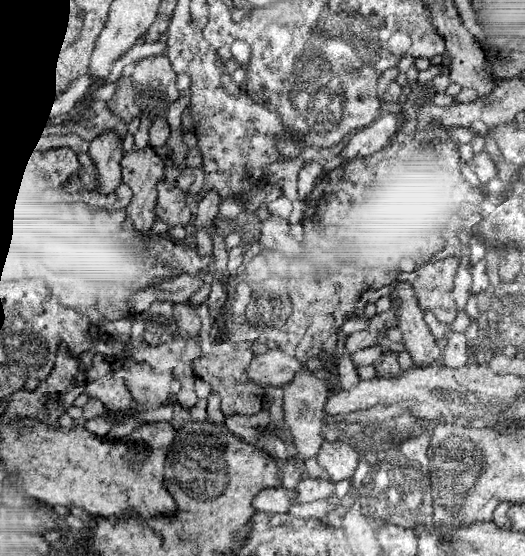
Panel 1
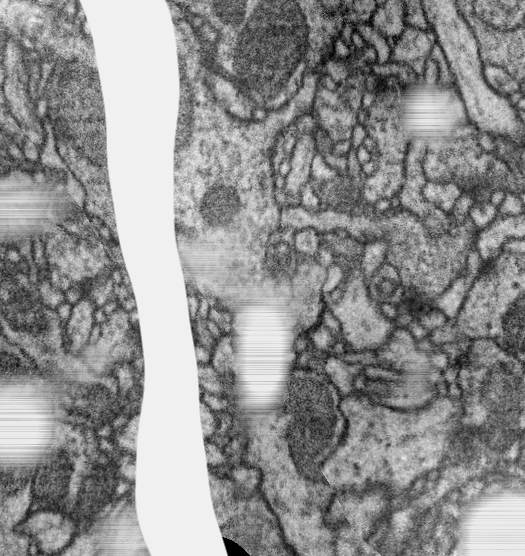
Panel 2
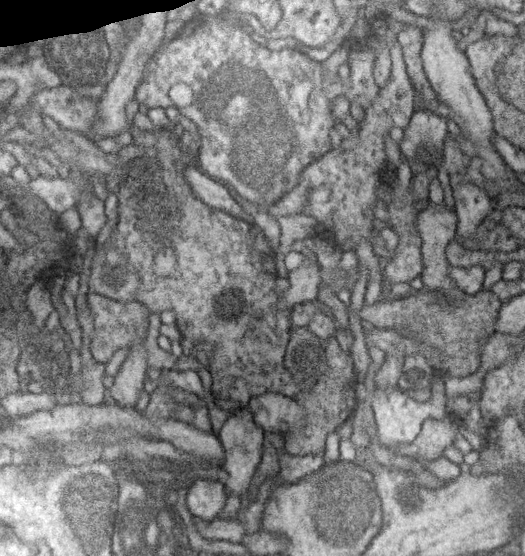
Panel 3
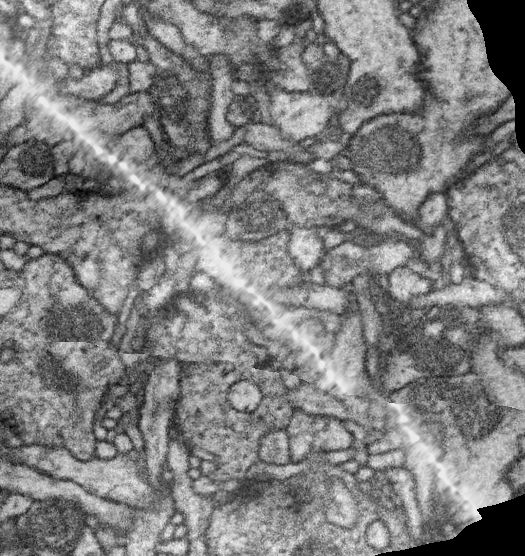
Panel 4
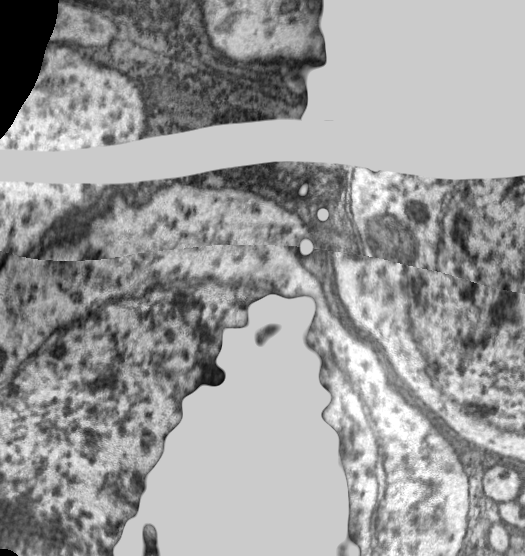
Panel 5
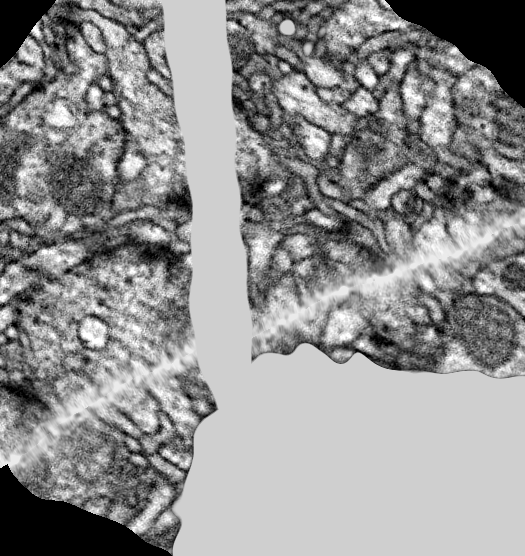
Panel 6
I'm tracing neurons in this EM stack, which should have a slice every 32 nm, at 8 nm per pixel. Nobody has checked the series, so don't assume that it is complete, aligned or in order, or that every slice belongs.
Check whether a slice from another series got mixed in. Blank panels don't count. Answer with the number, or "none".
5

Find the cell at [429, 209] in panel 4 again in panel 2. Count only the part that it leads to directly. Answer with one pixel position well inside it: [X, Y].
[246, 482]

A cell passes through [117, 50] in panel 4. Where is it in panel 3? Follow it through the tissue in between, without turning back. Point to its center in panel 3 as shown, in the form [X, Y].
[494, 276]

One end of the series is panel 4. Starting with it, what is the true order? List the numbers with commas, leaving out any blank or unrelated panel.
4, 6, 1, 3, 2

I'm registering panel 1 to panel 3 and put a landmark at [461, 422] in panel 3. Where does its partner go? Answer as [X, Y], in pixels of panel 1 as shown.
[112, 366]

